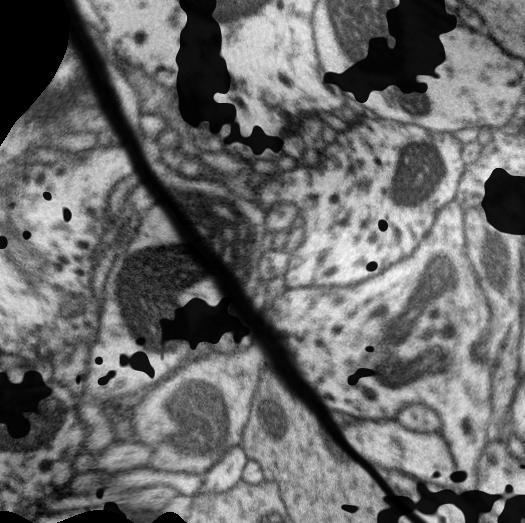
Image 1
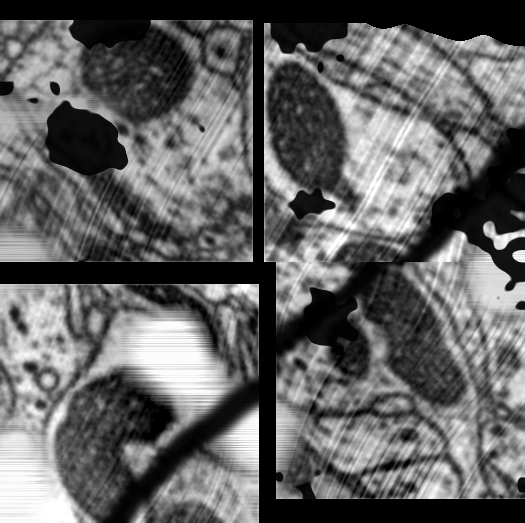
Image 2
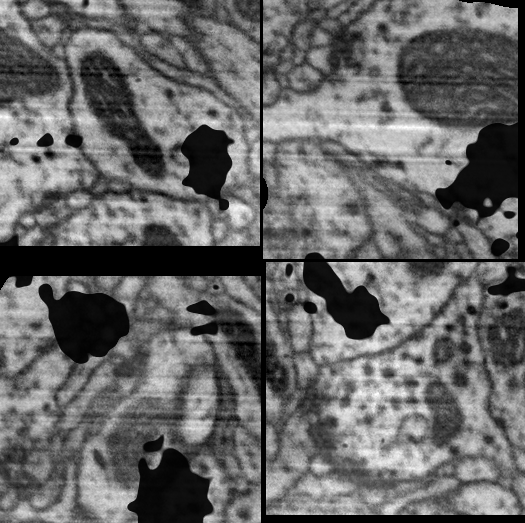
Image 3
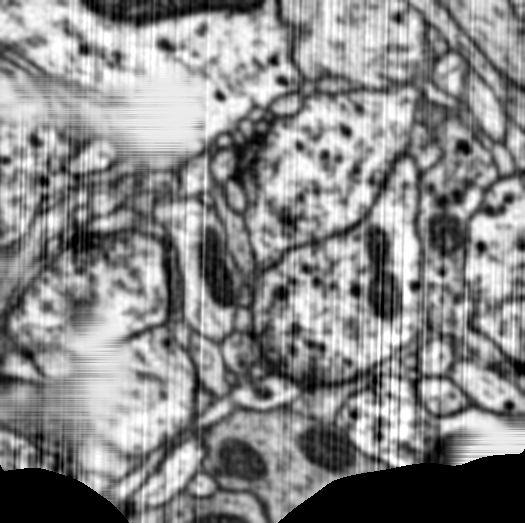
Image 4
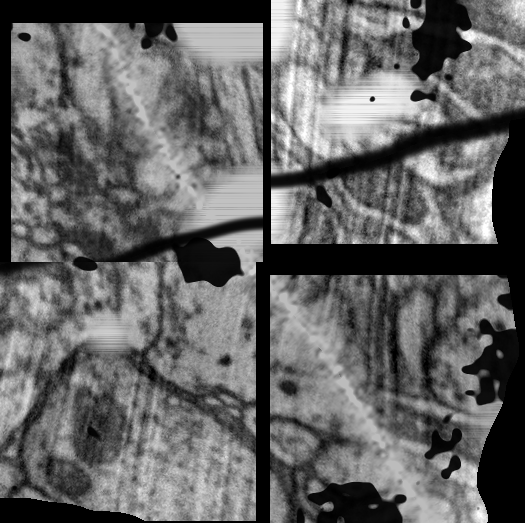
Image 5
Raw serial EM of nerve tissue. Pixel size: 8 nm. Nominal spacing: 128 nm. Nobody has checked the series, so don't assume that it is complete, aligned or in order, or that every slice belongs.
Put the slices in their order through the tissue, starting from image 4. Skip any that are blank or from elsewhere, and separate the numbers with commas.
4, 3, 1, 2, 5

